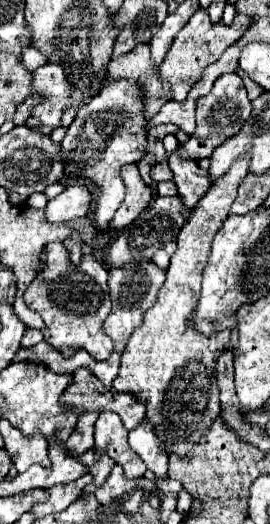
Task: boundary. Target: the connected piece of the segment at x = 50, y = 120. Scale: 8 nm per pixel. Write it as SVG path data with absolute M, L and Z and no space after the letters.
M45 64L33 72L33 92L43 94L45 100L37 104L31 114L41 124L57 128L61 126L63 108L87 104L87 100L99 94L99 88L105 82L107 82L107 76L91 88L77 90L73 84L69 84L69 80L65 78L65 70L59 64Z

